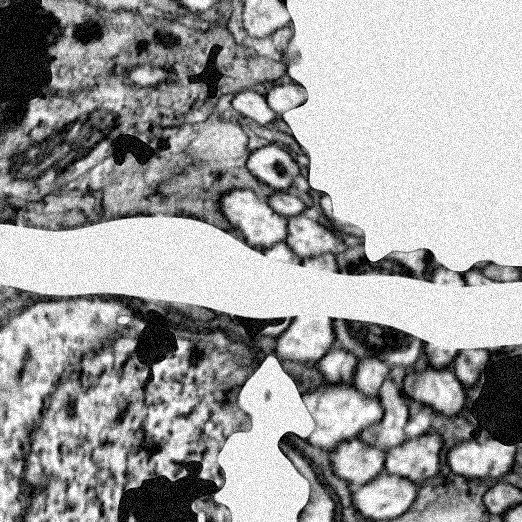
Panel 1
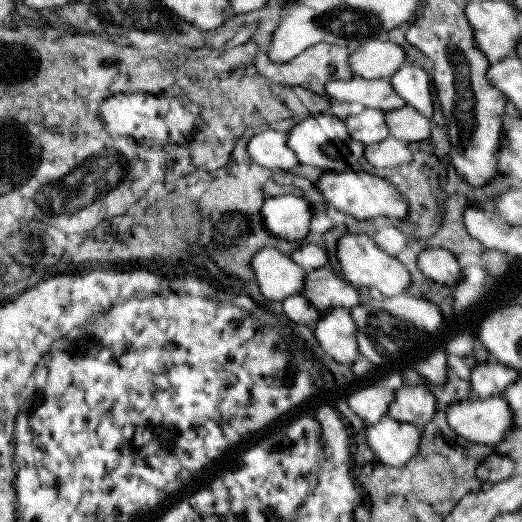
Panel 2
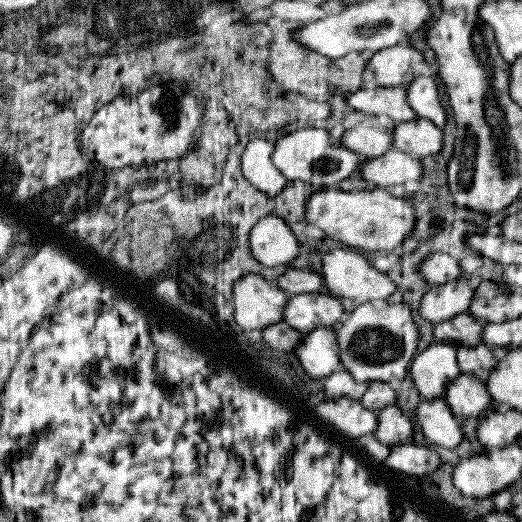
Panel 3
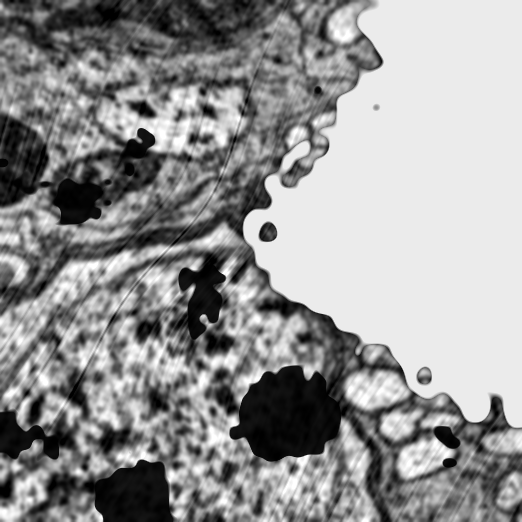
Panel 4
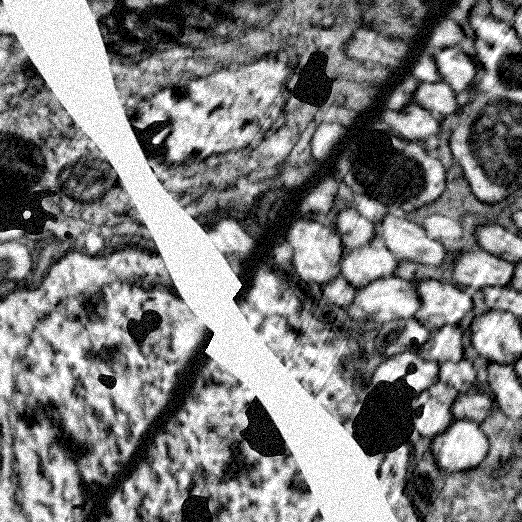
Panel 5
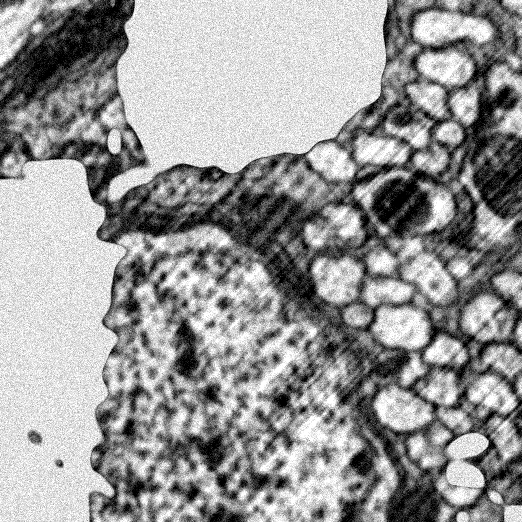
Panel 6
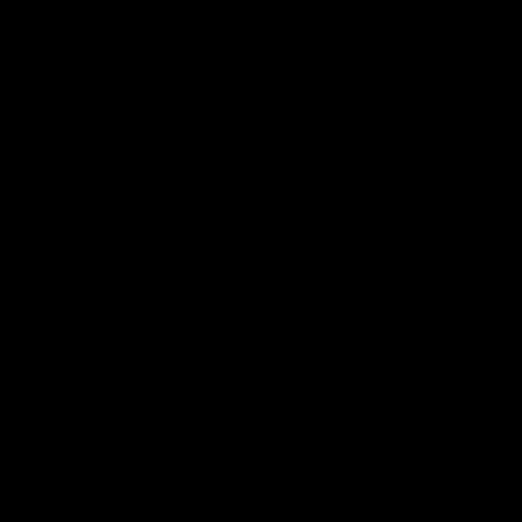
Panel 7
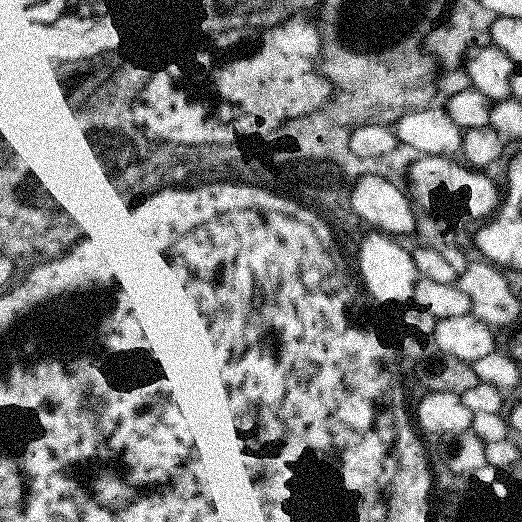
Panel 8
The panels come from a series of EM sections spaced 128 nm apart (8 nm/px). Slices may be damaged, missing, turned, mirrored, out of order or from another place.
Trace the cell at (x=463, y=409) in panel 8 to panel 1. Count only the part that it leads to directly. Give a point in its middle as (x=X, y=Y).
(x=325, y=418)

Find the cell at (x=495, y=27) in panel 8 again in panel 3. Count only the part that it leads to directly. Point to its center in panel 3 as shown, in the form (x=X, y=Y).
(x=393, y=66)

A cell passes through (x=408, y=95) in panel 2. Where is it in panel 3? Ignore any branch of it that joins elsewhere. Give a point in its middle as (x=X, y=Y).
(x=423, y=94)

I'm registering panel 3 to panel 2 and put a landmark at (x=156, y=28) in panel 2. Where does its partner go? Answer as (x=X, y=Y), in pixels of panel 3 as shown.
(x=145, y=26)

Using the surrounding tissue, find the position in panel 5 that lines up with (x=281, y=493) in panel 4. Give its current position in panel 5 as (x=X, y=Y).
(x=241, y=505)

